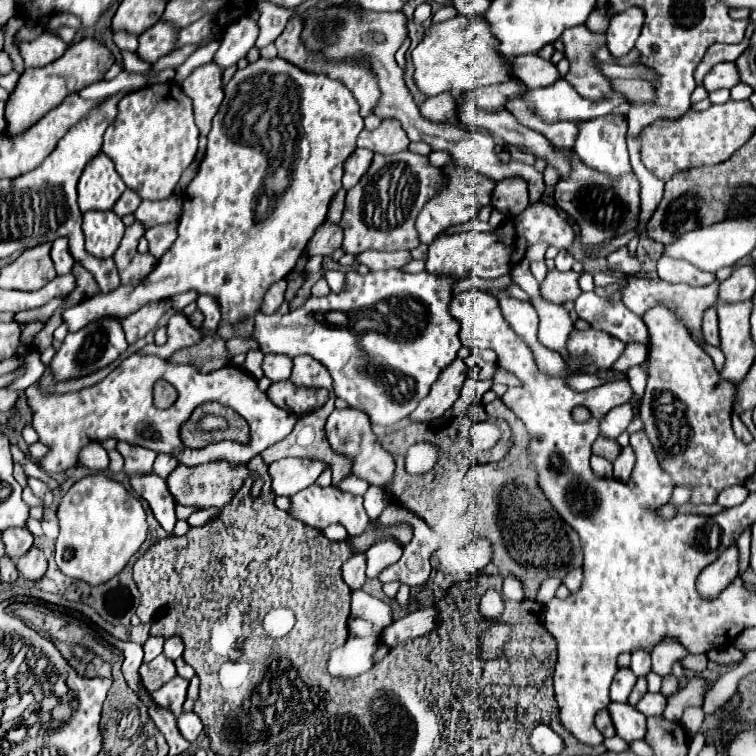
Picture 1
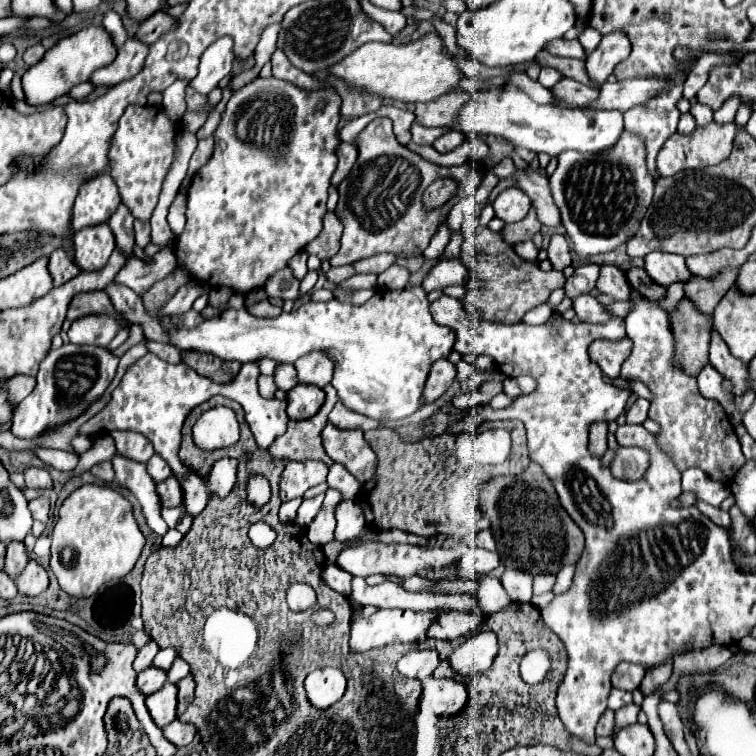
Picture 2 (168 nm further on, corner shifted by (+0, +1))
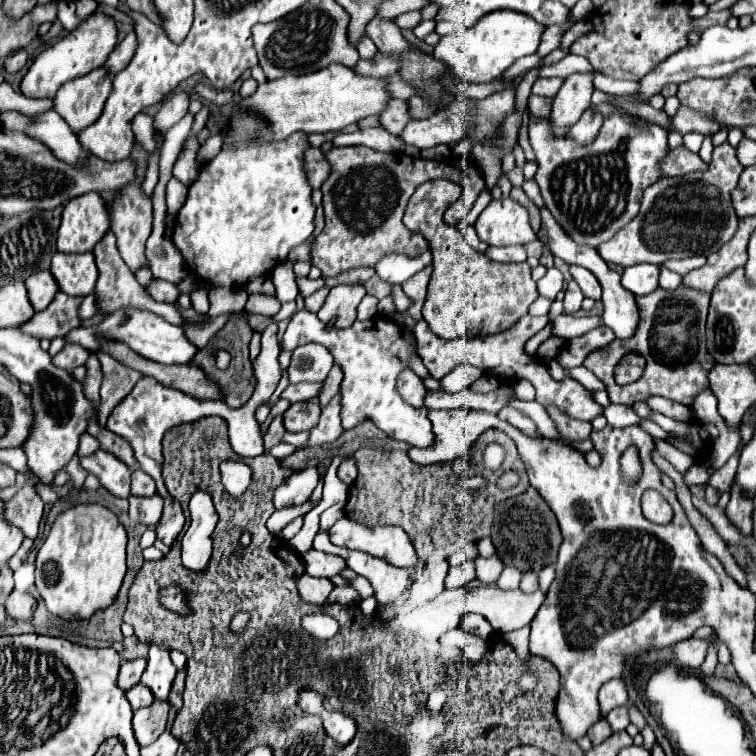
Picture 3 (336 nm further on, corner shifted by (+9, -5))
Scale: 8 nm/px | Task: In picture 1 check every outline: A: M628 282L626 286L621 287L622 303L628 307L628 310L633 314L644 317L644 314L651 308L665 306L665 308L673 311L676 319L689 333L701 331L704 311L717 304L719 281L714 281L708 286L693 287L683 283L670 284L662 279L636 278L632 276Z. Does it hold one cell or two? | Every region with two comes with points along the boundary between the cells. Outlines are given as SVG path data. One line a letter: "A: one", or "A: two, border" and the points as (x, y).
A: one

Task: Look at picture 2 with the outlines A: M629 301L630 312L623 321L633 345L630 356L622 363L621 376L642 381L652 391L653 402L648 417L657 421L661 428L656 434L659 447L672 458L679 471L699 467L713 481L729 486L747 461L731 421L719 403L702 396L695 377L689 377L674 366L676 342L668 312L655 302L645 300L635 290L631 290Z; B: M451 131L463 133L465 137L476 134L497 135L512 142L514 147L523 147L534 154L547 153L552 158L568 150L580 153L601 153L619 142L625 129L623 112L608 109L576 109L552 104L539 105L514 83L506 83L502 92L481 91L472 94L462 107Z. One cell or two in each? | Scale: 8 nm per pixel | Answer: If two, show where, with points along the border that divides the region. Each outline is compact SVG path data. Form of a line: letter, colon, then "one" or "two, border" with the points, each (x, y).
A: one
B: one

